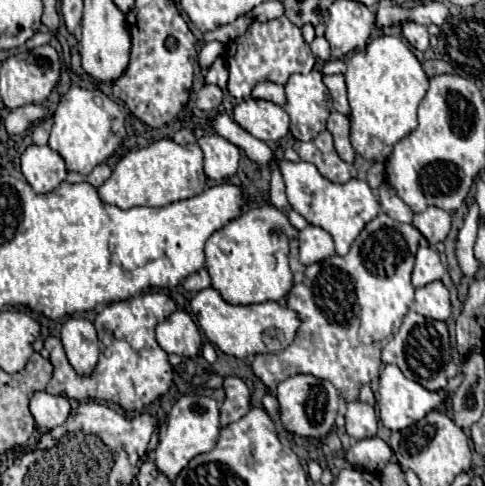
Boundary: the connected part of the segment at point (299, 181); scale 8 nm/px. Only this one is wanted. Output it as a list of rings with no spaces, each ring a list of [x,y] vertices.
[[[280,160],[280,162],[276,162],[276,166],[284,176],[286,196],[288,196],[290,206],[298,214],[302,214],[310,224],[320,226],[326,232],[330,232],[330,236],[334,238],[334,244],[336,244],[336,254],[340,254],[340,256],[344,256],[350,250],[356,236],[380,212],[380,202],[378,202],[376,194],[372,192],[372,188],[368,186],[368,182],[364,182],[364,180],[352,178],[346,184],[336,184],[336,182],[330,182],[328,178],[324,178],[318,172],[318,168],[310,162]]]

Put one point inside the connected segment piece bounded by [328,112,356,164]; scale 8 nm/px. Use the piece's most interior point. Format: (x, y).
(338, 124)

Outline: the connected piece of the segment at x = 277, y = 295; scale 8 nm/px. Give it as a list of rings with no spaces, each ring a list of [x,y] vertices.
[[[274,206],[250,208],[224,228],[216,230],[206,242],[206,270],[212,278],[212,286],[230,304],[282,300],[294,286],[288,266],[288,244],[292,238],[298,238],[298,230],[284,212]]]

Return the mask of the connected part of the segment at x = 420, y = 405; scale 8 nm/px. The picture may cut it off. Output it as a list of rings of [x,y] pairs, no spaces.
[[[388,364],[380,374],[380,396],[378,396],[380,420],[390,430],[404,430],[404,428],[416,424],[418,420],[422,420],[428,412],[444,406],[444,402],[454,394],[456,388],[458,388],[458,378],[452,378],[444,390],[436,390],[436,392],[426,390],[422,384],[406,378],[398,366]]]

